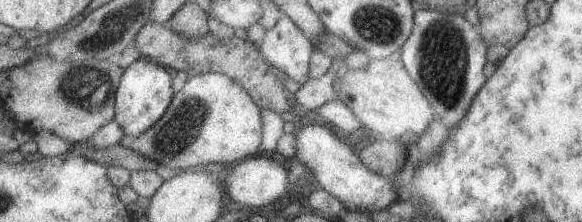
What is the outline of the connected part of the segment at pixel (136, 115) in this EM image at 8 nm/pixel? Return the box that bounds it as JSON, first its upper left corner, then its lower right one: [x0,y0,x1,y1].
[116,57,178,137]

